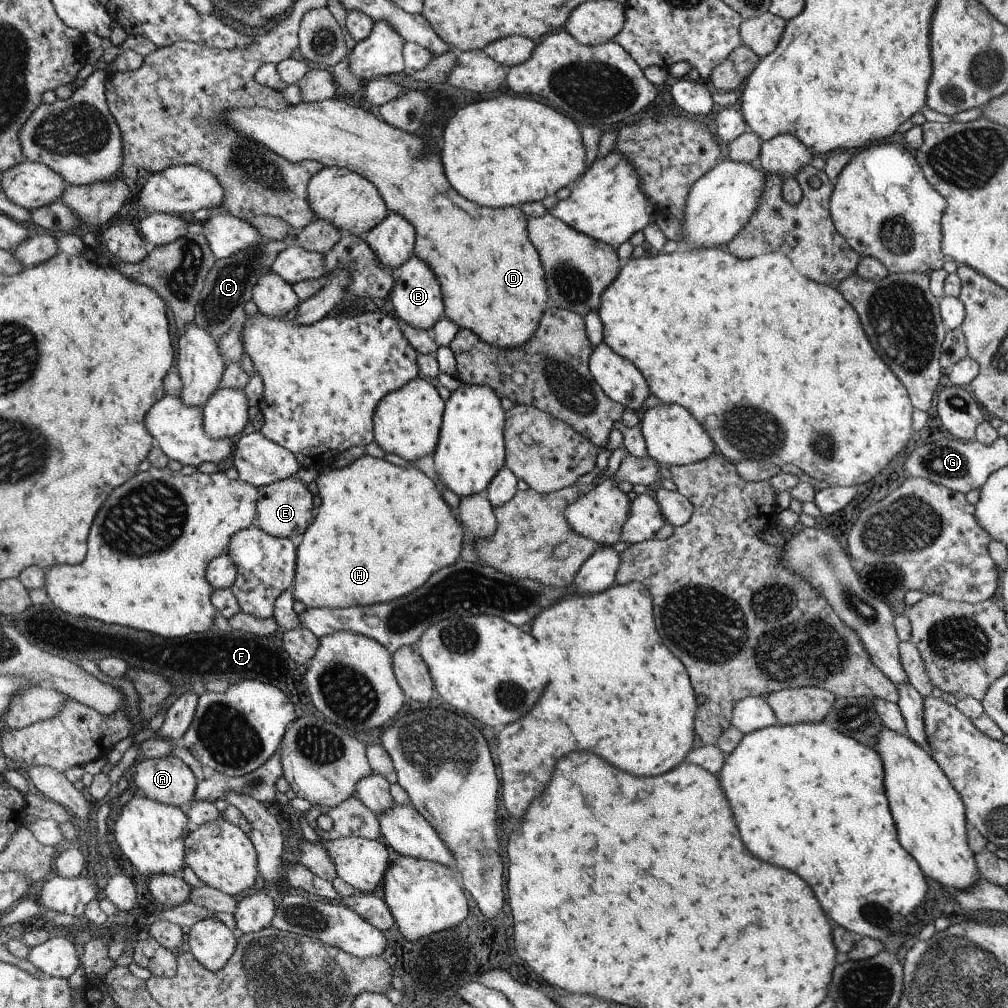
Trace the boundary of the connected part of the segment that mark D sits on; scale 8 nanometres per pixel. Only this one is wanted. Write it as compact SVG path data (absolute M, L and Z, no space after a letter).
M325 99L312 103L299 103L282 108L232 108L224 114L224 122L254 140L268 150L288 159L292 163L299 161L316 161L325 167L346 168L356 174L364 175L379 190L387 209L404 216L415 231L415 251L420 260L428 262L430 270L436 274L440 284L445 317L454 322L459 329L470 330L482 342L496 348L520 348L539 326L542 314L548 302L548 286L546 272L540 260L540 254L532 248L528 240L527 223L529 218L518 206L508 208L484 208L466 198L462 198L446 179L439 154L432 152L424 158L423 133L408 134L404 130L394 128L374 114L346 104L344 100Z

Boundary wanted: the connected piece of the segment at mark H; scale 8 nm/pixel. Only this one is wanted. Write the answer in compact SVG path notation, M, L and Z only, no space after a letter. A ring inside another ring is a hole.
M366 453L353 464L350 464L350 466L339 470L331 469L331 466L327 463L324 469L319 470L319 476L315 481L316 488L318 488L318 496L320 496L322 502L318 506L315 522L308 526L308 531L304 534L304 540L300 544L298 565L296 566L296 581L292 588L294 600L304 603L306 608L344 609L392 602L398 600L398 598L408 596L410 592L418 590L418 588L422 588L426 584L426 580L432 574L435 574L436 571L443 570L460 560L464 528L453 516L452 508L440 496L438 486L422 470L419 470L416 465L402 468L402 466L396 466L386 460L369 456Z

